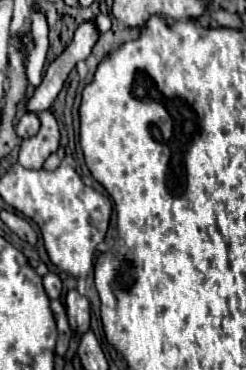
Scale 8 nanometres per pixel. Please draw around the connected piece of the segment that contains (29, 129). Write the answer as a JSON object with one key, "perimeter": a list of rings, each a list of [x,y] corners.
{"perimeter":[[[27,111],[27,113],[19,119],[19,123],[17,123],[17,135],[19,135],[21,139],[23,139],[23,137],[31,137],[31,135],[35,135],[35,133],[39,131],[39,127],[41,127],[39,115],[33,113],[33,111]]]}

